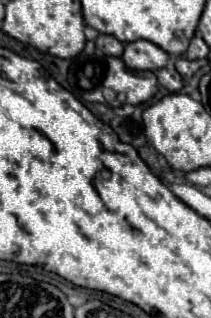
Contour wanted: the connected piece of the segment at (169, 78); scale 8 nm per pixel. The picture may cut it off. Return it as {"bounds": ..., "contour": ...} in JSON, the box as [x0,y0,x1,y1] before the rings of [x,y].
{"bounds":[156,69,182,91],"contour":[[[158,69],[156,71],[156,77],[158,77],[158,83],[168,89],[168,91],[180,91],[182,89],[182,77],[178,73],[170,73],[168,69]]]}

